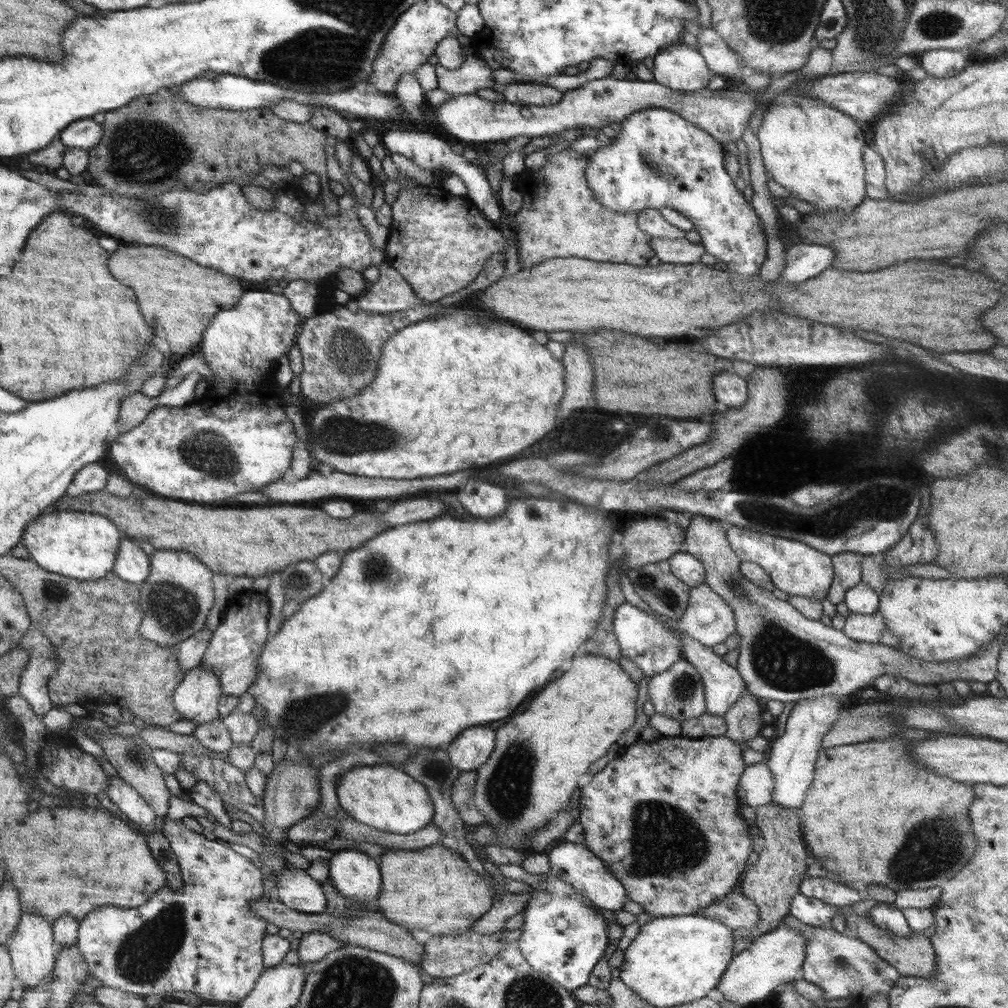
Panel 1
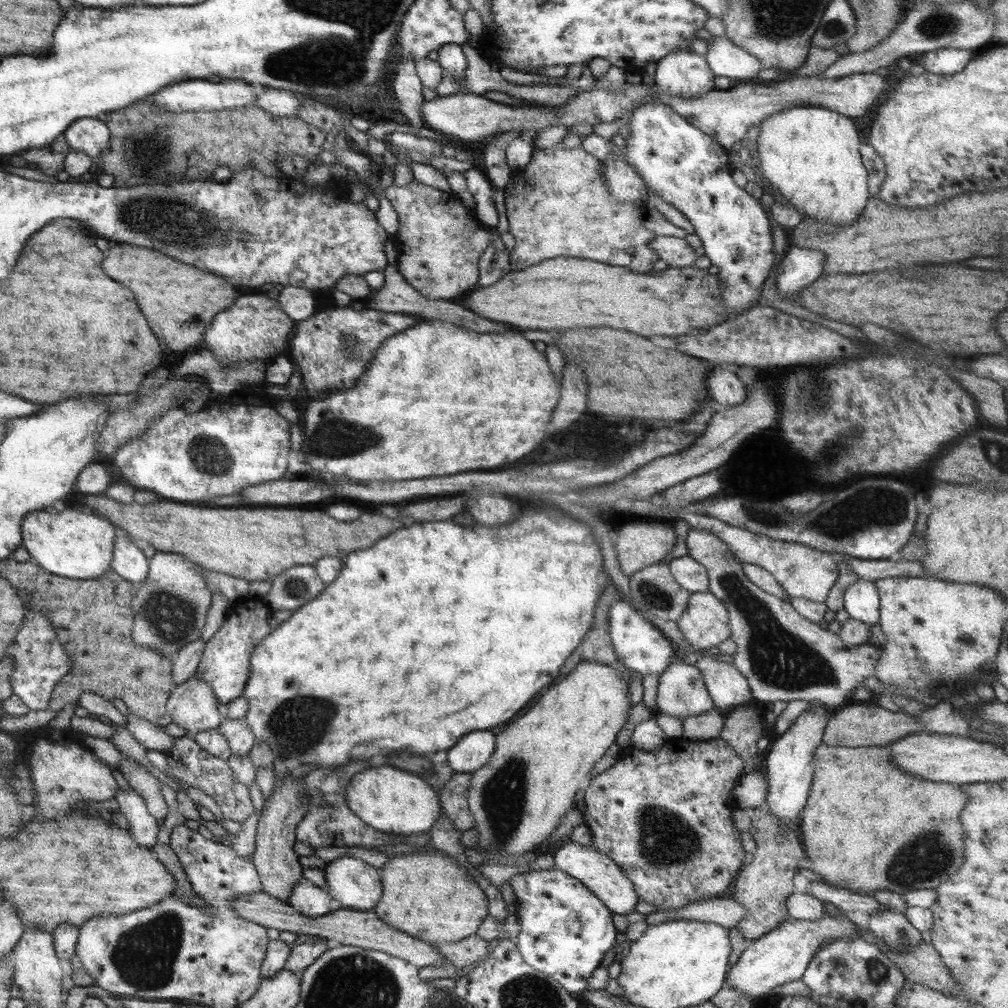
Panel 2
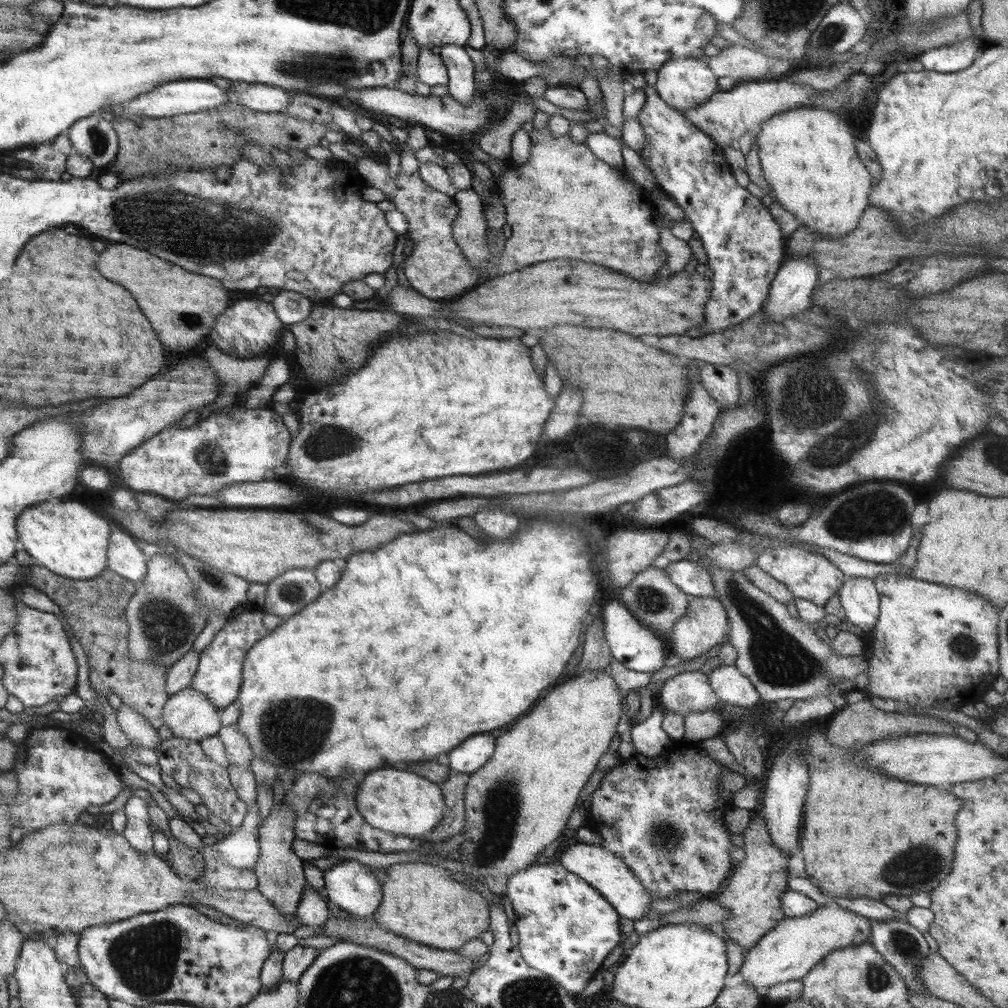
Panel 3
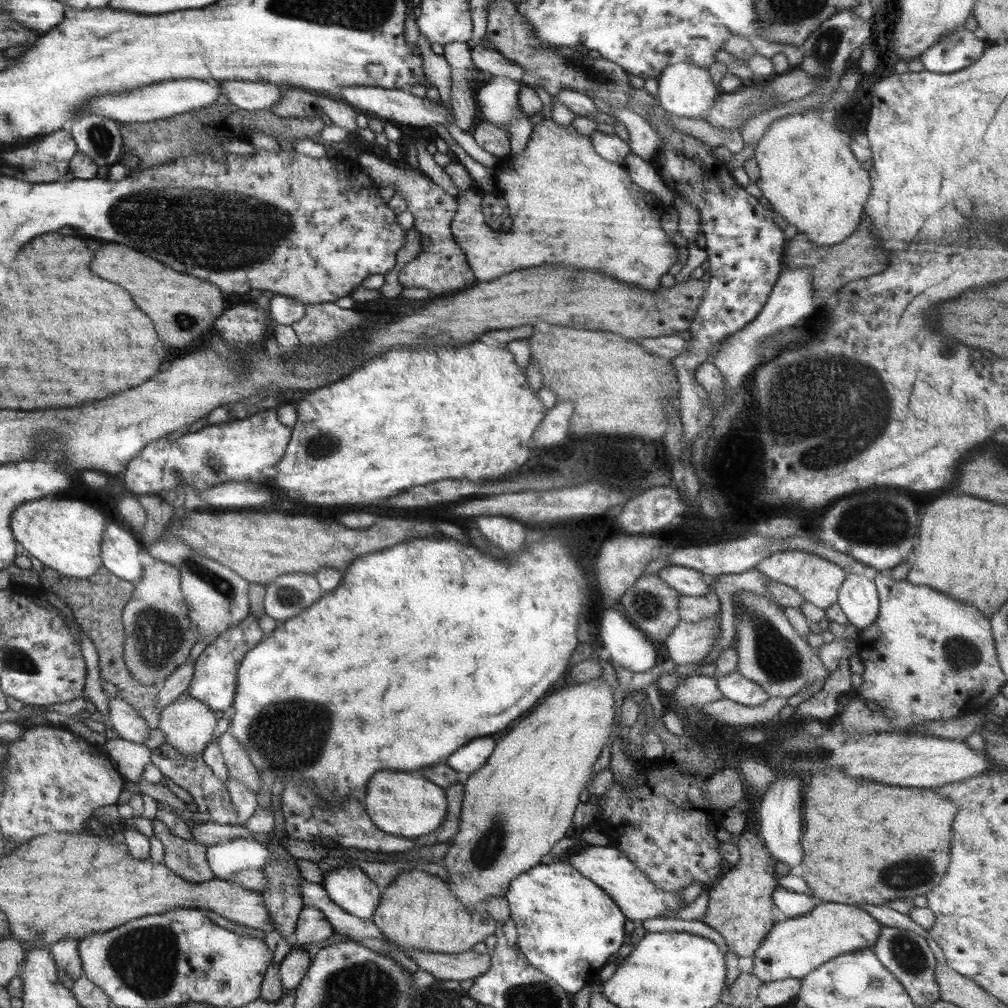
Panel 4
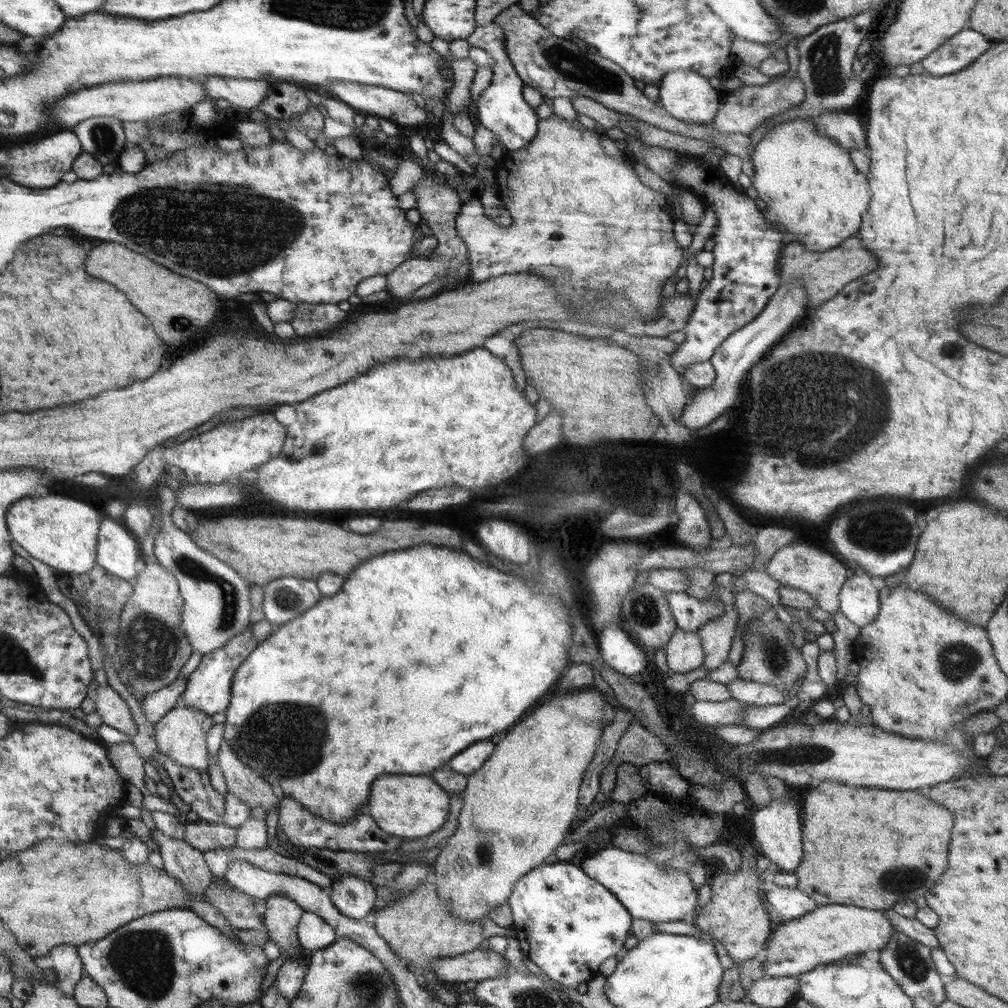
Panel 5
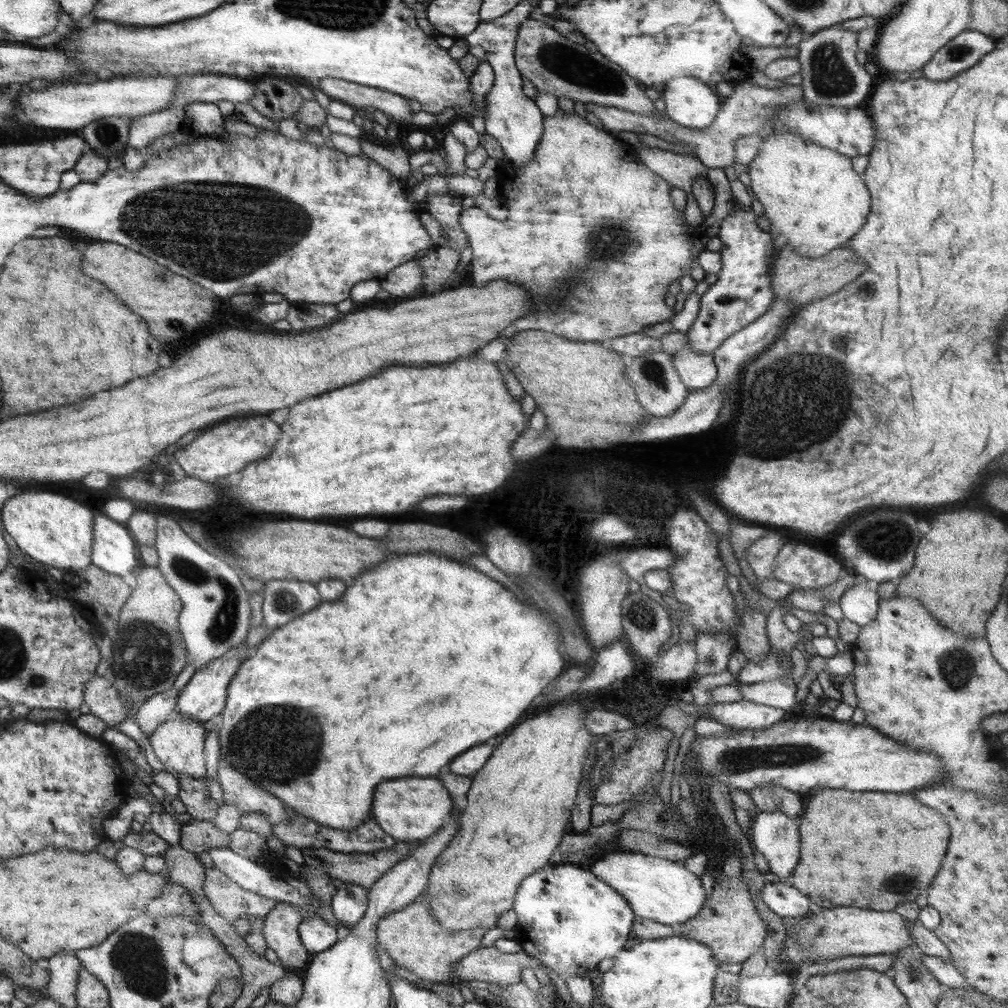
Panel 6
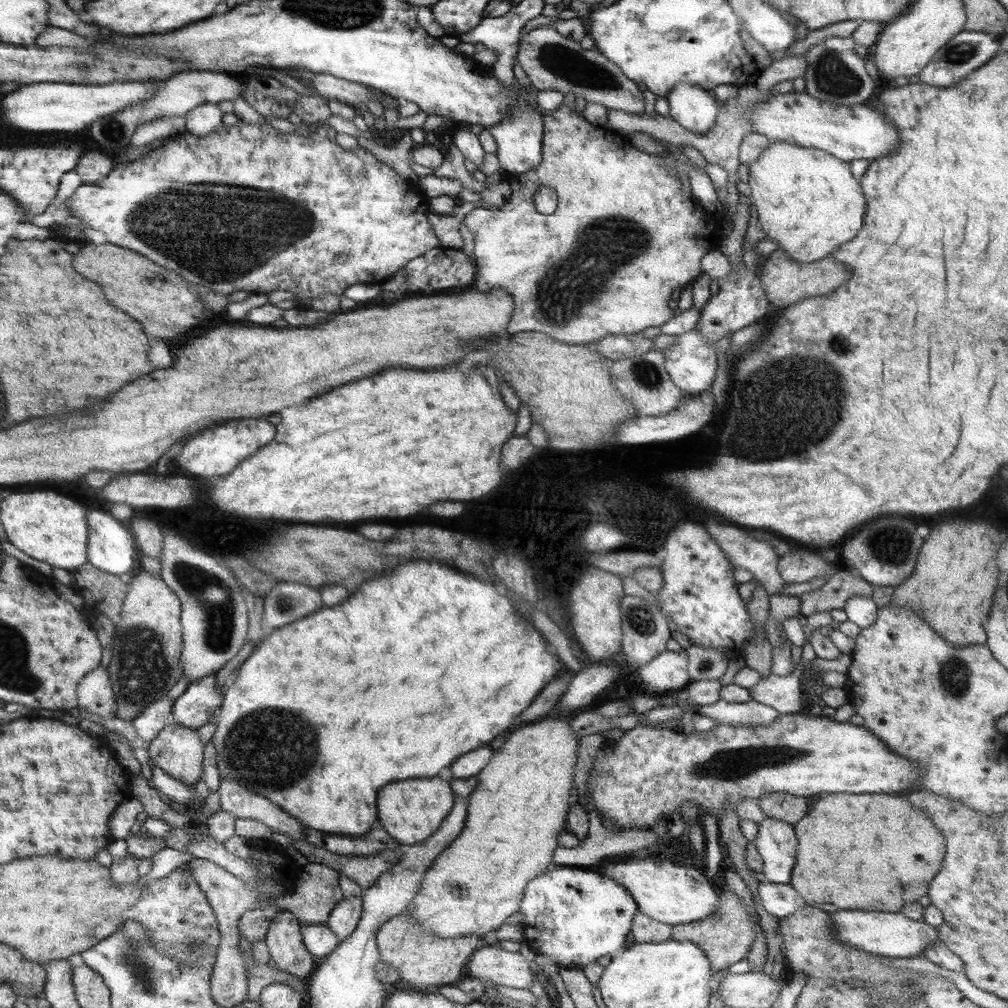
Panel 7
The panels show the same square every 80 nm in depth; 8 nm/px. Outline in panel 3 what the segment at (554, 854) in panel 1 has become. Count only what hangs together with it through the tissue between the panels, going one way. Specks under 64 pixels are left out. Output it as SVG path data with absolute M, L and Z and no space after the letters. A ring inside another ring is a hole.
M572 844L560 854L559 864L566 871L583 878L590 886L594 887L619 914L620 917L631 918L633 921L642 919L651 910L652 903L657 900L644 889L641 882L632 873L632 870L624 864L620 858L616 858L601 848L590 844Z

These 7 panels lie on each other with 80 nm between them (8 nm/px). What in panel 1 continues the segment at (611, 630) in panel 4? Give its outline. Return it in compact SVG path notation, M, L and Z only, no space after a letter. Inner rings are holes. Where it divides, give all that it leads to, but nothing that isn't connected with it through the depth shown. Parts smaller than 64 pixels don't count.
M627 601L615 610L612 630L620 645L621 656L633 660L645 676L660 674L683 658L678 634L664 624L664 621L657 620Z

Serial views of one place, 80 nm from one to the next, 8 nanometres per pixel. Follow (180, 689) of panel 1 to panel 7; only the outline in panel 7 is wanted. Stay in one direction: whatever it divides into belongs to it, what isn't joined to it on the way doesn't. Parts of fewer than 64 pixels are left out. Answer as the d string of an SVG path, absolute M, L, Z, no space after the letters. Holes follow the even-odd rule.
M172 723L165 726L148 748L154 765L188 786L202 778L202 738L198 729Z

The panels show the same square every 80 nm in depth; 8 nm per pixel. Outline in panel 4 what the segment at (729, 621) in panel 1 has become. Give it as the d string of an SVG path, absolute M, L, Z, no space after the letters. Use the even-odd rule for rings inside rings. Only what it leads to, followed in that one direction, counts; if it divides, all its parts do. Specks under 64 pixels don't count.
M718 615L703 618L696 624L680 621L662 645L676 666L699 662L706 658L713 648L713 636L716 635L714 629L718 629L718 626Z

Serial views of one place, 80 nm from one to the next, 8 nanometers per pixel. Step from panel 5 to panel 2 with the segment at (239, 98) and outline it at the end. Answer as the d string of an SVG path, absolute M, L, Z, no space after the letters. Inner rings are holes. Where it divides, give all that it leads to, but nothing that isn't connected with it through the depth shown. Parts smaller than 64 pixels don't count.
M252 84L257 91L257 100L253 106L269 111L281 117L296 117L301 108L300 94L291 90L275 89L266 85Z

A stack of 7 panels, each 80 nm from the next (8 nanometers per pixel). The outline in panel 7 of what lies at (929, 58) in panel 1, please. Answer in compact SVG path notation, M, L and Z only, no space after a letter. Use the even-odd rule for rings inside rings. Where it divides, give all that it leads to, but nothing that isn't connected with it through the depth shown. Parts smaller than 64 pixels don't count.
M962 31L951 38L920 71L922 82L930 86L946 87L961 81L967 74L973 73L978 66L984 66L1000 50L999 37L978 31Z

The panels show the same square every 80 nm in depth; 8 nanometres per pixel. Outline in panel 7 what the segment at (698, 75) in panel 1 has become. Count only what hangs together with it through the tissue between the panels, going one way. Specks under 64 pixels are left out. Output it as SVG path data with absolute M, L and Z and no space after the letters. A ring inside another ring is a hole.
M686 81L677 82L665 97L671 108L669 116L694 134L706 134L715 125L721 102L710 96L705 88Z

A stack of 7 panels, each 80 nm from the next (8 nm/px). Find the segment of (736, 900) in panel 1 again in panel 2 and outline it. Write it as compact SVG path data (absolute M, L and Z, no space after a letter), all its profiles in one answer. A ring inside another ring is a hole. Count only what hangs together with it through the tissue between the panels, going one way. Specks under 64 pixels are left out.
M728 896L702 900L672 912L653 911L646 915L648 925L666 922L667 920L690 919L702 922L713 922L731 929L738 926L747 917L747 909Z

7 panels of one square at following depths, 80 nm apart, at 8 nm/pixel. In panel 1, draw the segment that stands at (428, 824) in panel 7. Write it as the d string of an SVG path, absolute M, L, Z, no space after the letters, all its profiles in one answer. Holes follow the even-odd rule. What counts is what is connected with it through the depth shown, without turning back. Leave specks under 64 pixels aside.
M358 766L343 774L336 785L339 805L357 822L383 832L411 834L433 822L434 805L426 787L392 766Z

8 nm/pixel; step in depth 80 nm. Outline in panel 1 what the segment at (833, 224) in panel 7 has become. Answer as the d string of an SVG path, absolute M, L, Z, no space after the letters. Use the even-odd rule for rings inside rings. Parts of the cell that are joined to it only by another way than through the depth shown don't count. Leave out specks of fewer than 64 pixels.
M790 89L784 91L766 109L758 132L756 132L765 171L770 178L792 192L794 197L813 204L820 215L838 209L844 212L851 211L867 197L862 154L862 148L867 144L862 126L857 121L822 99L797 95Z

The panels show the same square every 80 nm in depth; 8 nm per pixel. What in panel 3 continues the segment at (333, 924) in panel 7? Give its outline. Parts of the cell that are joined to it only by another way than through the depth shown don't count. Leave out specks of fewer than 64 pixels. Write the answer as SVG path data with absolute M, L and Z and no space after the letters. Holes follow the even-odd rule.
M351 860L337 861L329 870L323 872L324 894L330 902L334 902L349 915L371 917L382 901L381 882L375 877L369 866Z

